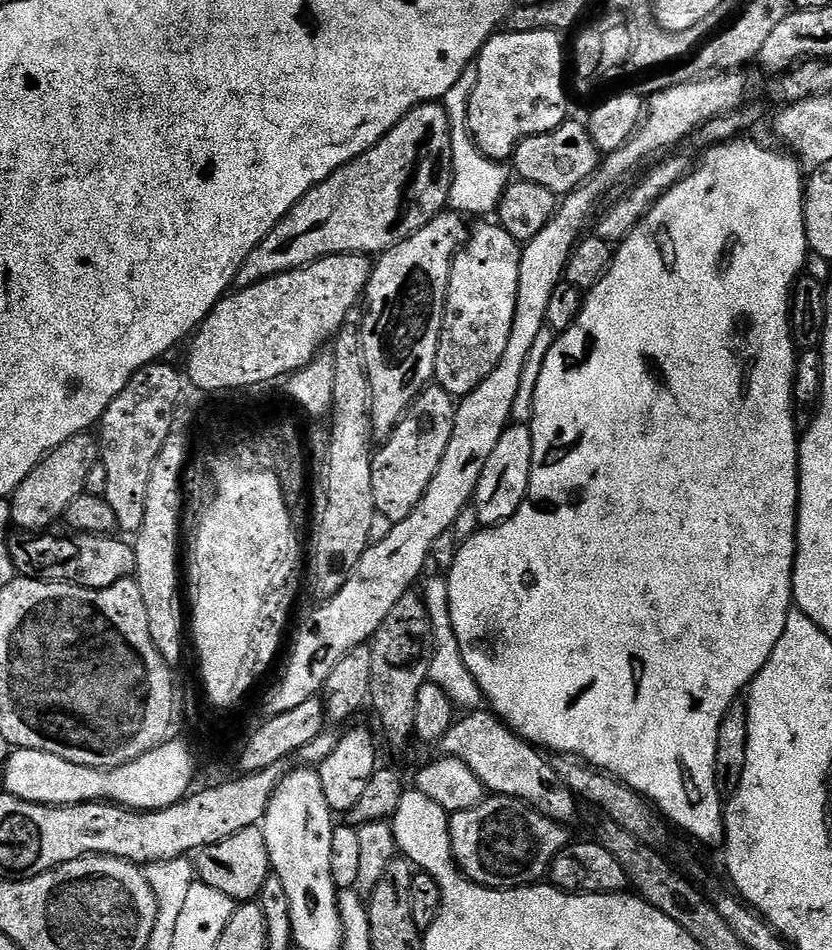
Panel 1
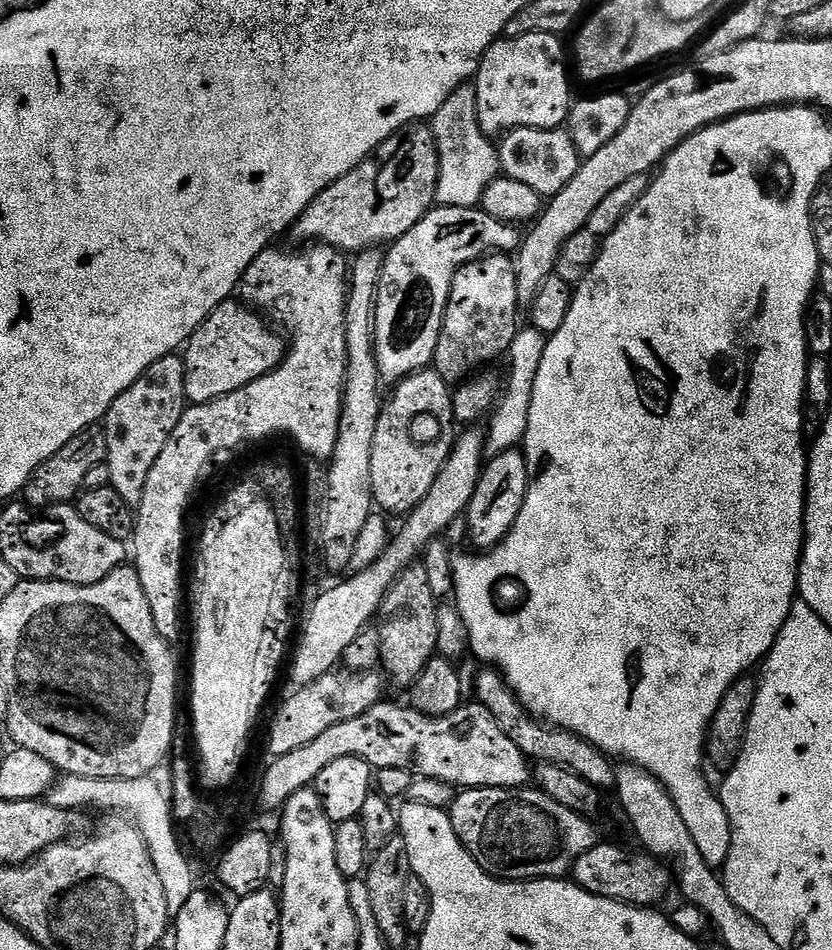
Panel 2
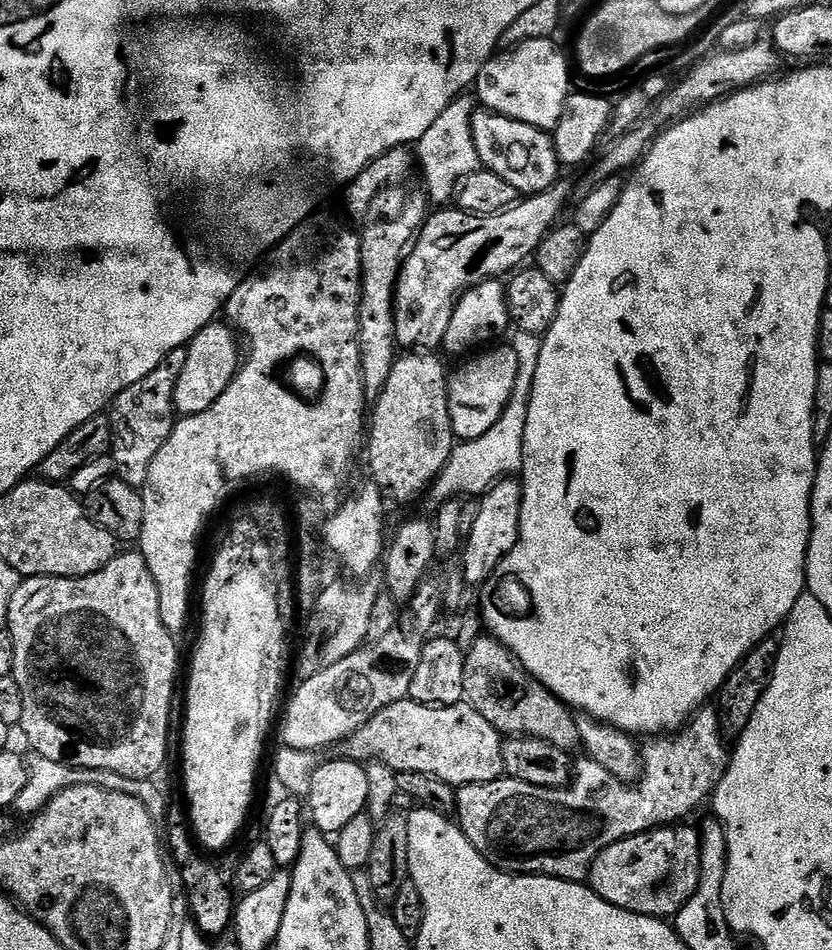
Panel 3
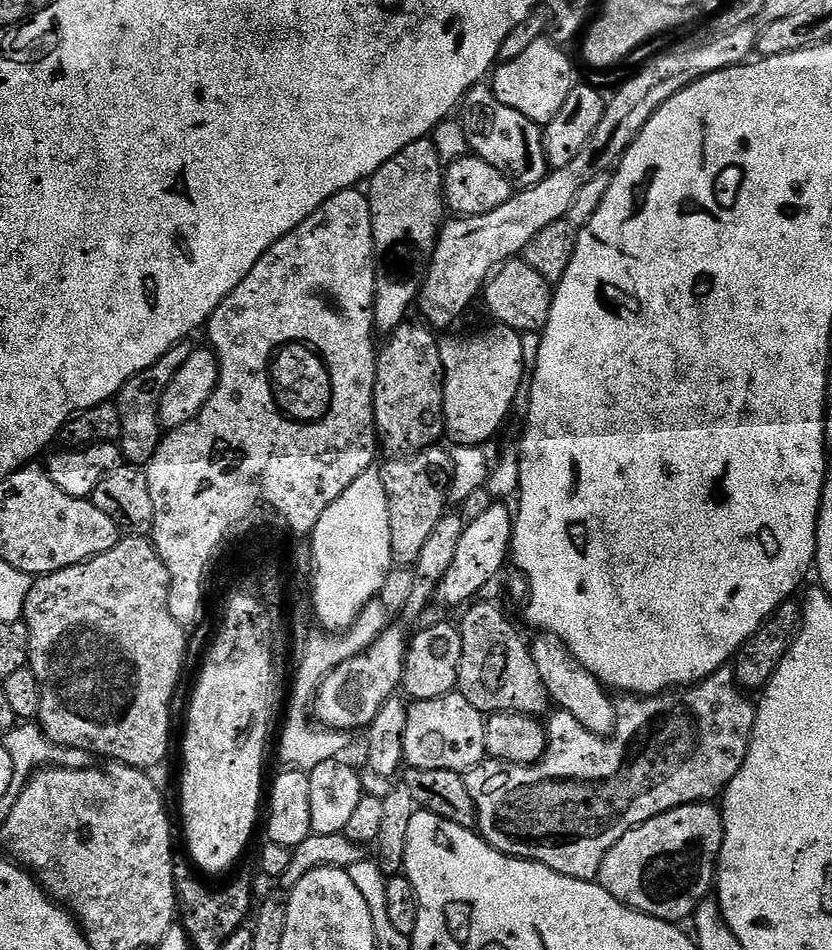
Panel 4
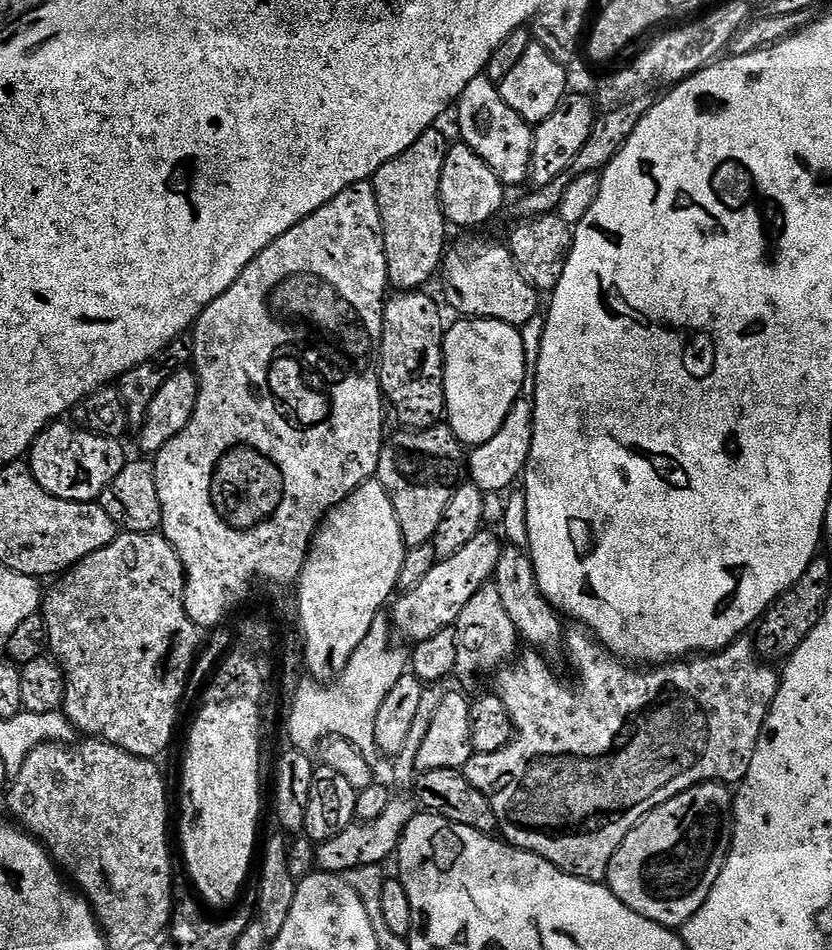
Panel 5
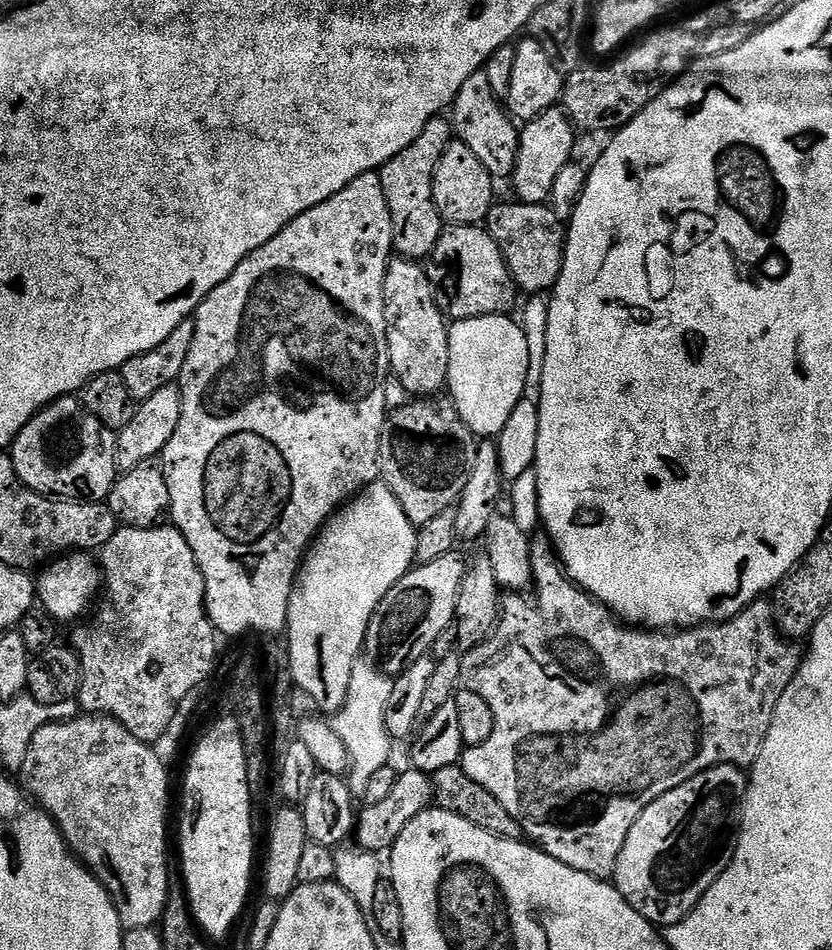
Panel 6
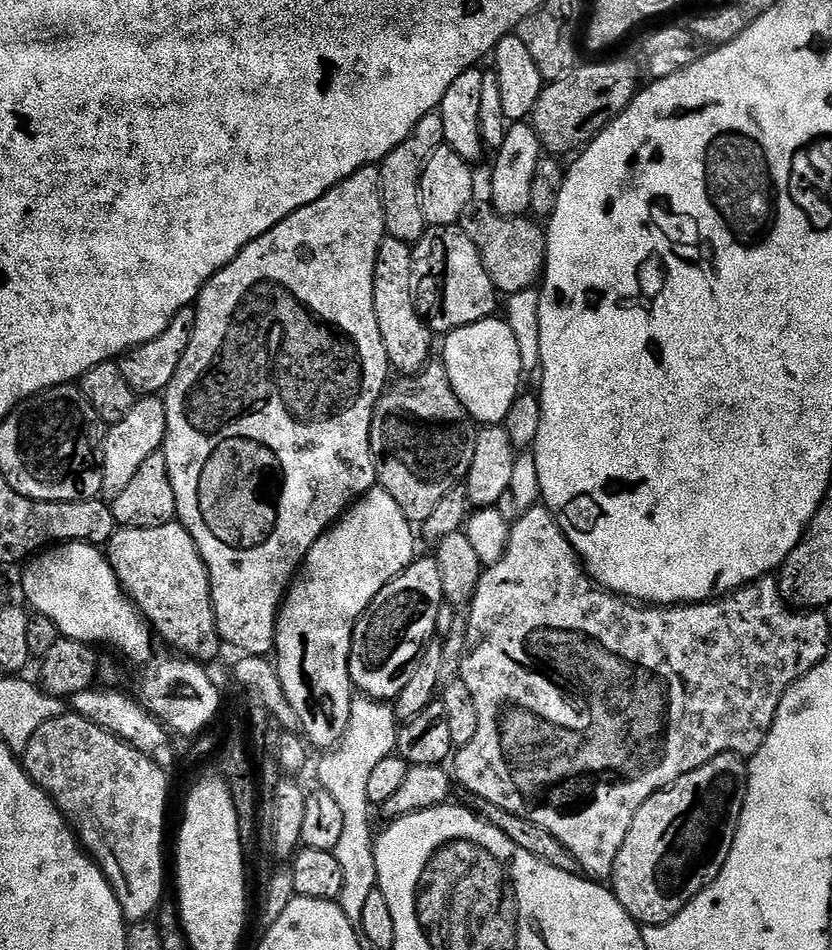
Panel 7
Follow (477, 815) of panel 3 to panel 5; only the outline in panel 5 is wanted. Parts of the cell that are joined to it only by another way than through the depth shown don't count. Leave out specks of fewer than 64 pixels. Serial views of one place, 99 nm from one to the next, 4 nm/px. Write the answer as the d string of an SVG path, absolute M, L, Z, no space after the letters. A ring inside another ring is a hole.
M576 626L573 629L572 633L570 631L567 633L566 649L568 648L568 656L572 659L573 666L580 668L580 689L575 692L574 689L567 688L548 669L547 662L543 660L545 657L539 651L526 651L528 653L524 657L521 655L515 663L505 667L495 677L495 679L497 678L495 691L512 719L514 729L512 739L509 740L505 748L494 754L473 755L472 759L464 765L462 771L464 777L478 790L482 790L482 794L490 802L496 815L499 835L507 843L514 848L521 848L546 858L546 862L550 862L571 876L601 883L607 879L609 864L614 858L618 846L622 846L626 834L630 834L630 830L635 824L649 816L658 806L662 806L670 798L674 798L694 786L705 784L708 780L719 780L722 784L736 786L746 778L746 770L750 770L750 762L754 762L754 750L758 746L758 738L764 729L772 699L778 694L780 672L777 669L772 669L775 667L771 663L761 660L755 643L748 638L735 640L729 648L719 652L696 654L691 658L669 662L663 666L644 667L633 666L631 663L621 660L620 657L609 652L603 644L597 641L595 636L589 634L583 627Z

